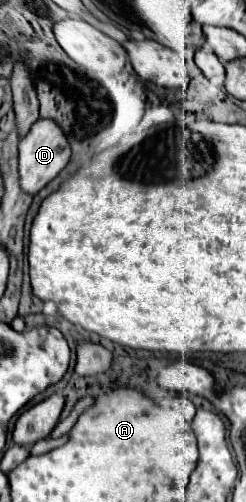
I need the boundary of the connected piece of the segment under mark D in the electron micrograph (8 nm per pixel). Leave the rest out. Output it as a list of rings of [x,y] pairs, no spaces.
[[[50,118],[36,120],[28,130],[28,134],[20,140],[20,186],[28,194],[40,192],[52,178],[56,178],[62,172],[68,160],[70,160],[70,144],[62,128]]]

